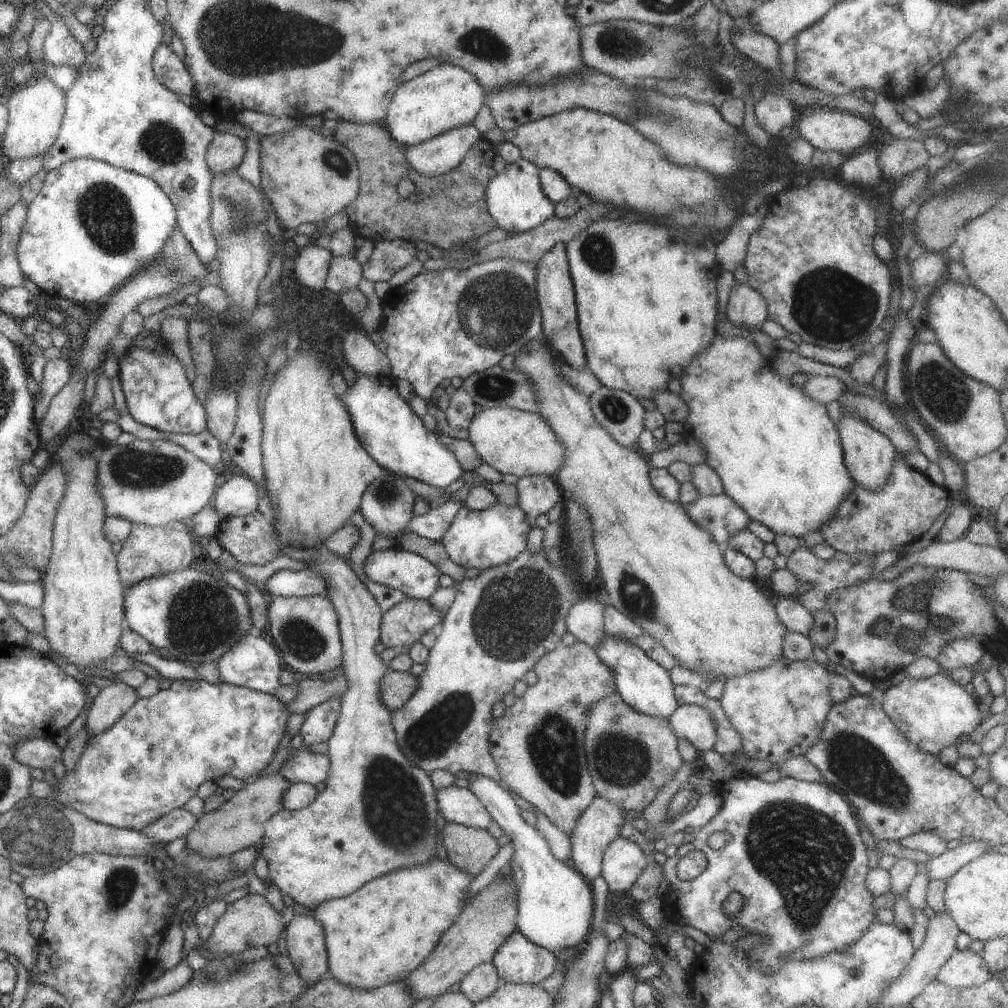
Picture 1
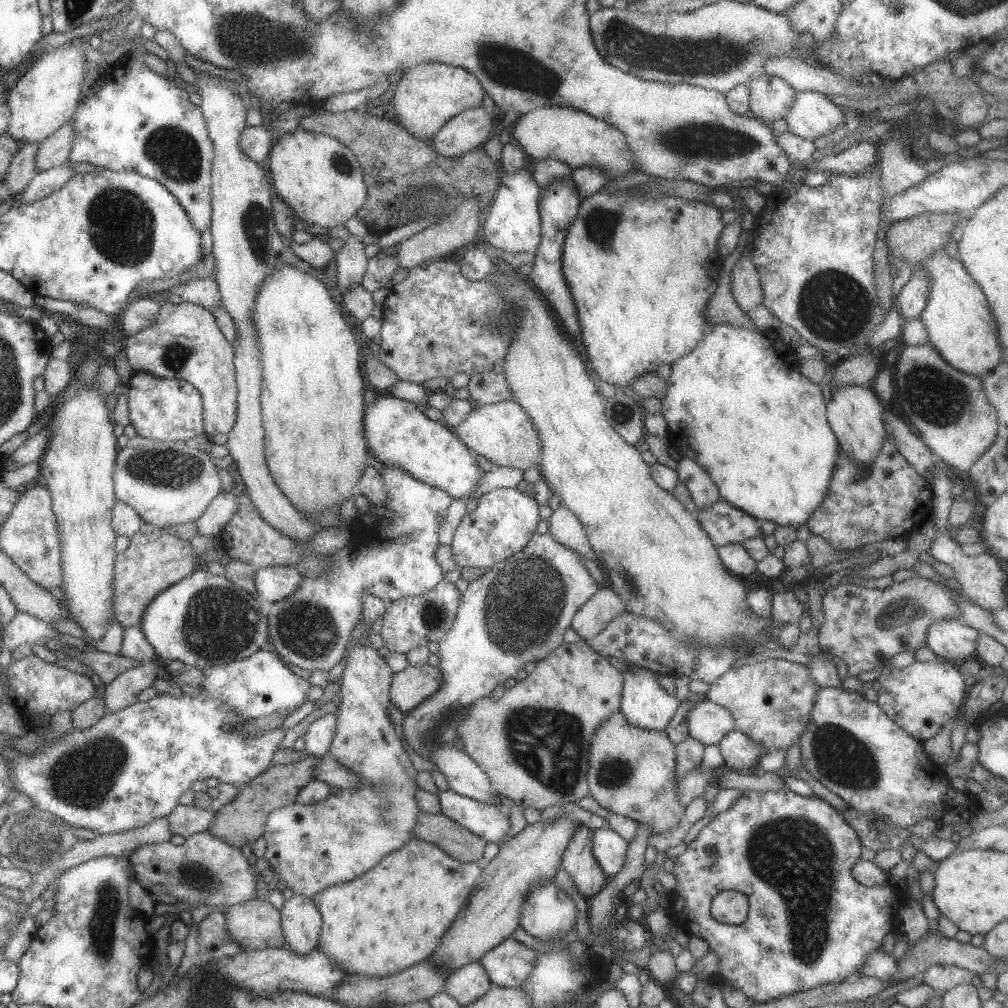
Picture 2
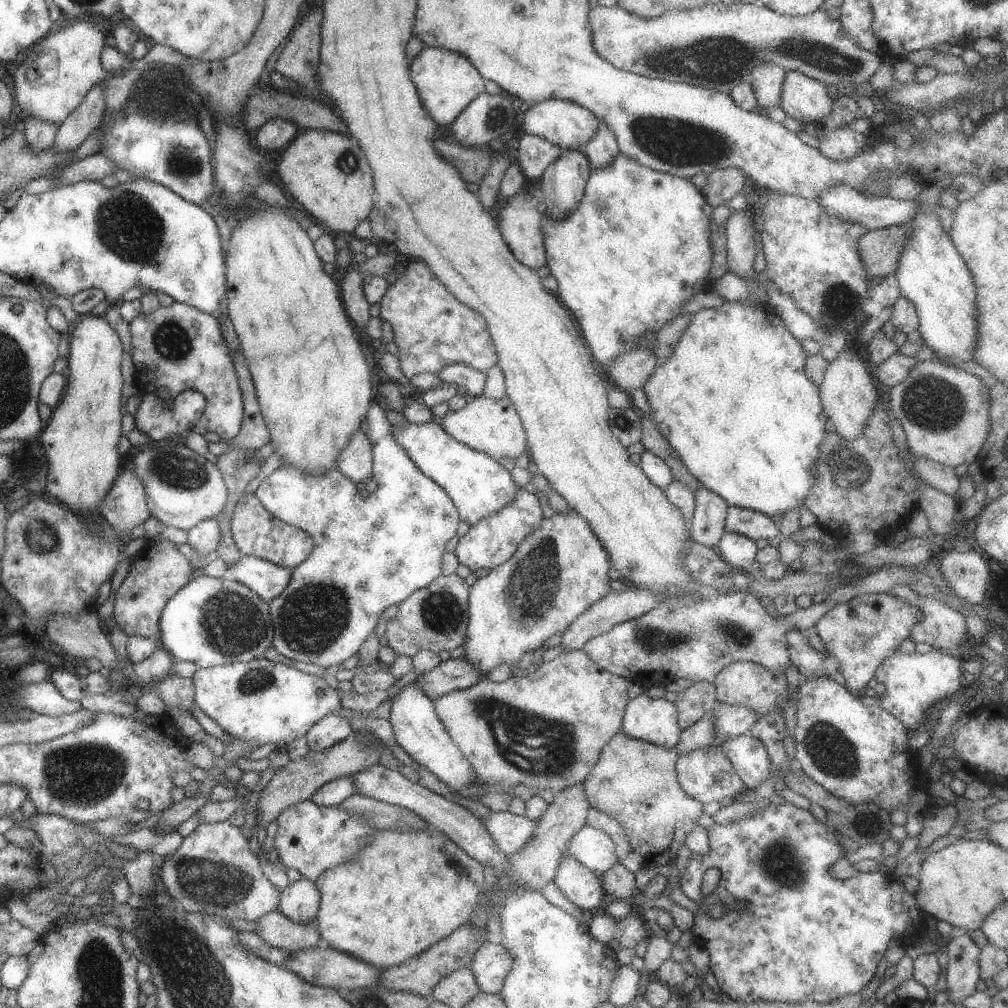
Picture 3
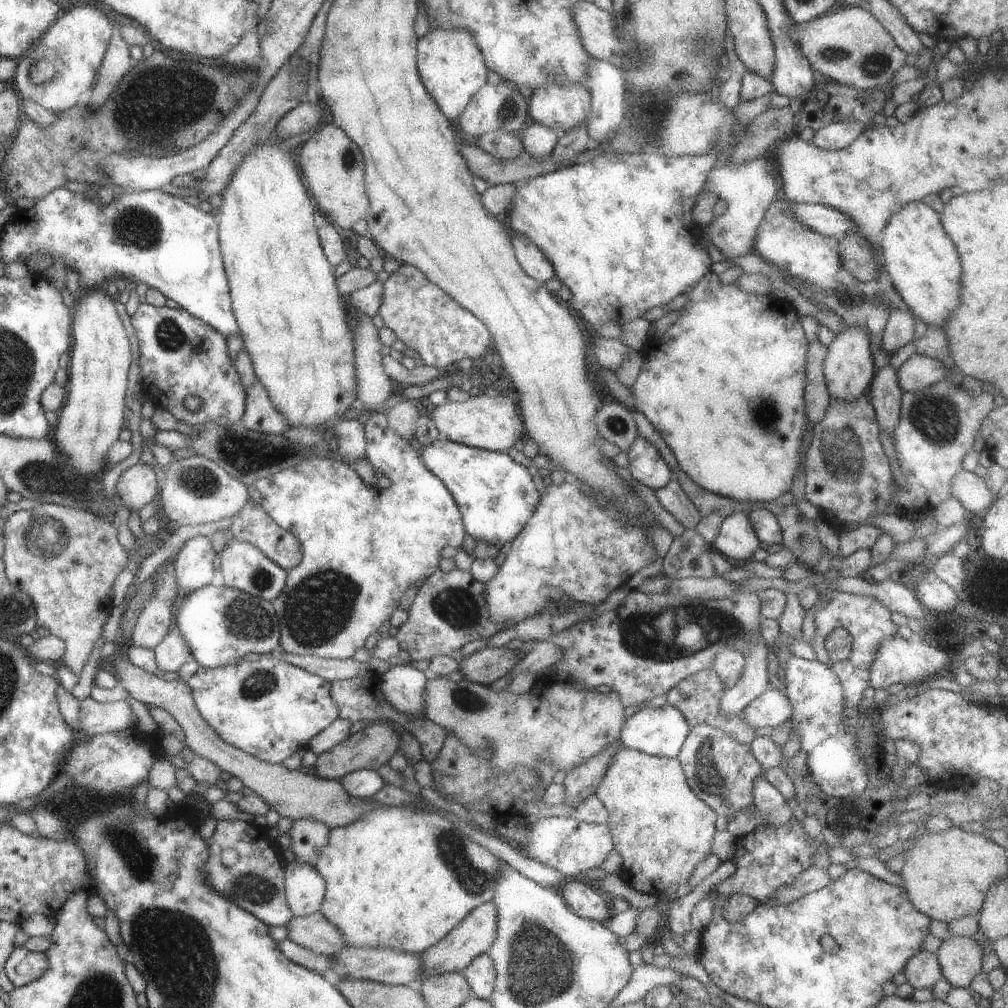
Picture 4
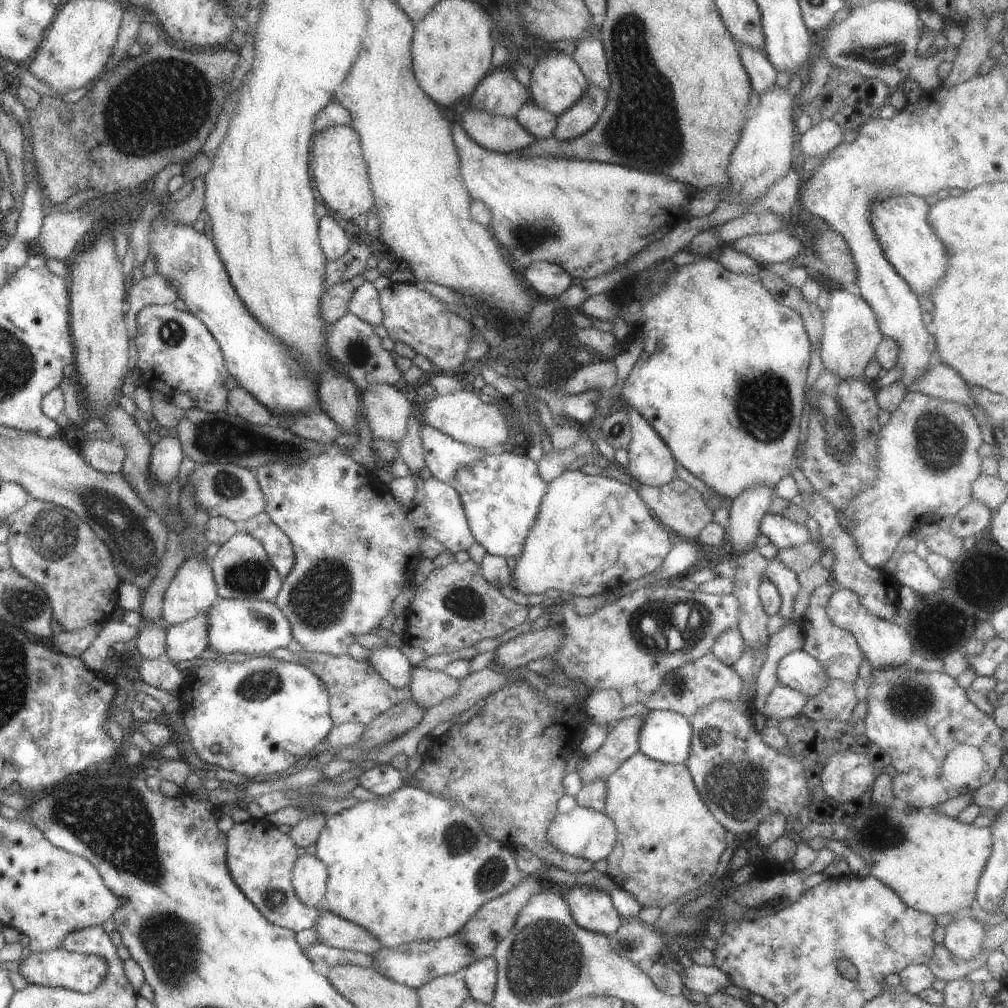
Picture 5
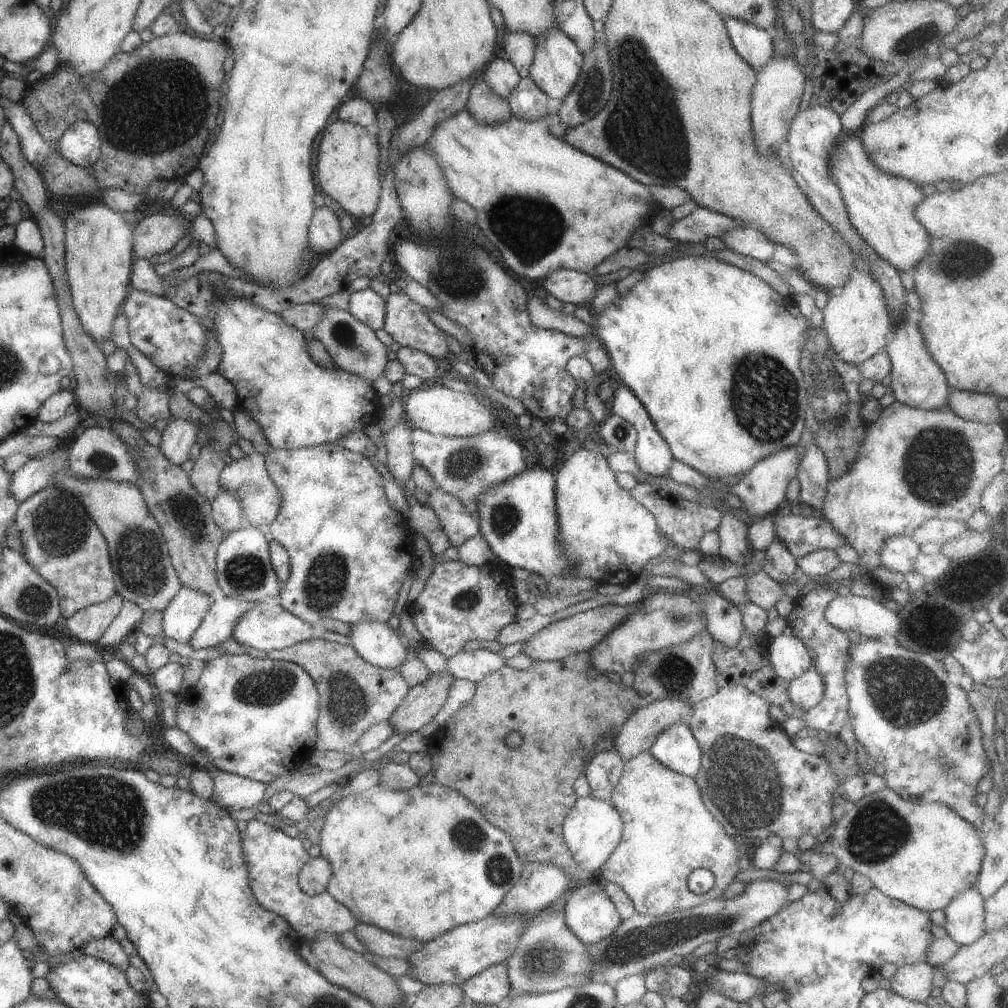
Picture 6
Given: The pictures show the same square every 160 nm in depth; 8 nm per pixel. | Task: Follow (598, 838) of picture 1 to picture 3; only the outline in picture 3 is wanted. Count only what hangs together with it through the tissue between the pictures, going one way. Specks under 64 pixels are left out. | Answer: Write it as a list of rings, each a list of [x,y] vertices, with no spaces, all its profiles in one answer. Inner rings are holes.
[[[562,858],[555,874],[553,883],[564,898],[579,908],[583,914],[592,915],[598,908],[604,892],[600,878],[593,872],[573,862],[573,858]]]

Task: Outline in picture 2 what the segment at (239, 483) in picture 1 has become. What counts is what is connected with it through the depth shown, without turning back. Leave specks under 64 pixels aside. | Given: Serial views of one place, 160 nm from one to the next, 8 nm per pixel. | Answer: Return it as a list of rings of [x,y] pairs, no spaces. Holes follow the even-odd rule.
[[[235,490],[219,491],[207,508],[194,520],[197,535],[219,537],[220,530],[238,509]]]

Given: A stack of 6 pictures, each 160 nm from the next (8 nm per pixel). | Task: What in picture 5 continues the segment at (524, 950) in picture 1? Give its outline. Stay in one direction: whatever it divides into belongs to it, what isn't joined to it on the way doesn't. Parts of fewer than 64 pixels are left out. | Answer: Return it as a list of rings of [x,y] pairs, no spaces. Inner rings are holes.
[[[490,957],[473,961],[461,971],[460,980],[465,984],[469,999],[489,1004],[495,994],[497,966]]]

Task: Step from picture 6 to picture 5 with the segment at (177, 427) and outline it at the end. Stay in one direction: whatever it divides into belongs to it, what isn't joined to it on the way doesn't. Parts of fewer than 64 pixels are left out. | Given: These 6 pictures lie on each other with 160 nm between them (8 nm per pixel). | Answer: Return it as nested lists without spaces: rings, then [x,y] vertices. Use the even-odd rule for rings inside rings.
[[[161,432],[161,440],[153,445],[152,456],[149,456],[149,474],[153,474],[159,484],[171,484],[176,479],[182,459],[183,450],[177,434]]]

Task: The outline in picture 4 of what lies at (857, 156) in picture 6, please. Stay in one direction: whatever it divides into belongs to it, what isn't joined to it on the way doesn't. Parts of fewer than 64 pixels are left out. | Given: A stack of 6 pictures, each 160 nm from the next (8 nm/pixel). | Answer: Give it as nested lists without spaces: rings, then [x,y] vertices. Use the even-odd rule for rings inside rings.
[[[914,201],[893,212],[878,236],[879,263],[907,310],[925,325],[941,327],[949,312],[959,304],[959,258],[951,240],[943,232],[937,212]]]

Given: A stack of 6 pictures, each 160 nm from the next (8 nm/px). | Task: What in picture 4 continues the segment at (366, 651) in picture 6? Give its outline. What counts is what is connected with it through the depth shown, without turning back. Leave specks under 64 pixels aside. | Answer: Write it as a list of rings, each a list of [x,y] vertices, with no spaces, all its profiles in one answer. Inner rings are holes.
[[[401,662],[391,663],[386,672],[380,675],[380,690],[383,698],[391,708],[407,716],[423,716],[423,688],[428,679],[428,673],[415,670],[411,665]]]

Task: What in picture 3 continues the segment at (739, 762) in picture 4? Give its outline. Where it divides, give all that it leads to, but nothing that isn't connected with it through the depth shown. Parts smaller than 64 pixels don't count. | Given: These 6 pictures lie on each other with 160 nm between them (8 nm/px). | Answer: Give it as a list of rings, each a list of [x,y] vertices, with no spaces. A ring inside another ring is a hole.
[[[707,744],[703,748],[695,748],[685,752],[685,754],[679,754],[674,770],[681,790],[689,798],[693,798],[693,800],[697,800],[701,804],[716,802],[722,807],[732,803],[743,792],[741,780],[733,771],[733,766],[727,760],[727,756],[723,754],[721,746],[711,747],[711,744]]]

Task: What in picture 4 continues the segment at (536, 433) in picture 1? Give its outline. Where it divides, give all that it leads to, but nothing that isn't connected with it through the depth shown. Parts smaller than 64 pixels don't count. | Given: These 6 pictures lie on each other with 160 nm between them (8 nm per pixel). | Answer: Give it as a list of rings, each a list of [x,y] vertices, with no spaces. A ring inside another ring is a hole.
[[[476,389],[465,400],[445,400],[435,406],[429,414],[440,439],[492,452],[506,452],[517,440],[525,437],[517,406],[507,396],[484,396]]]

